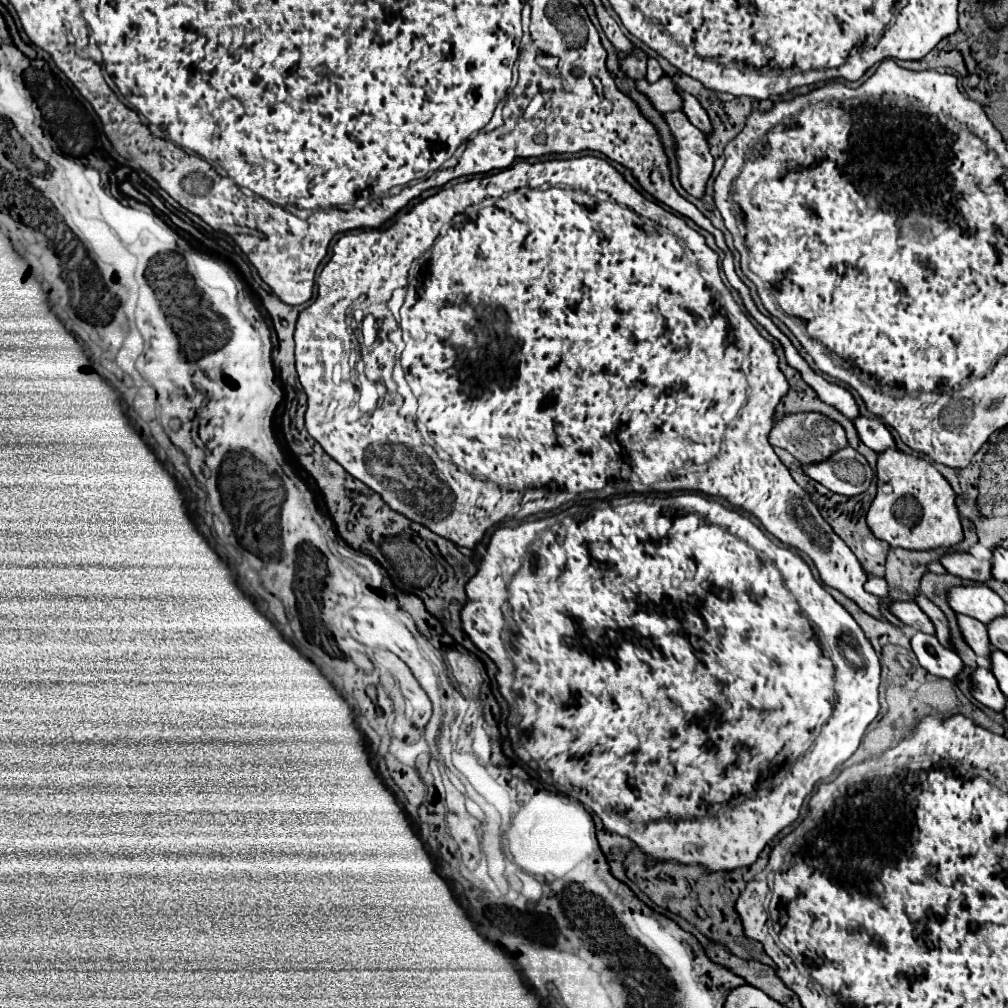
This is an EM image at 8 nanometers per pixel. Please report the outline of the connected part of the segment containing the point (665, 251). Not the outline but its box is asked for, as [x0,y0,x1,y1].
[294,156,886,622]

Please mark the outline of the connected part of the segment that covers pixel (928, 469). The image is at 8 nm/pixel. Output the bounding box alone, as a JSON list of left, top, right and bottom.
[868,450,964,550]

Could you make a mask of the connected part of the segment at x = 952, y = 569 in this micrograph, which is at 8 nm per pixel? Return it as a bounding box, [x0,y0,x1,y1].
[940,552,992,584]

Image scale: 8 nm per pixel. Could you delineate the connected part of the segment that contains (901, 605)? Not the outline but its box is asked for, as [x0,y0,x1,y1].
[890,602,934,634]

